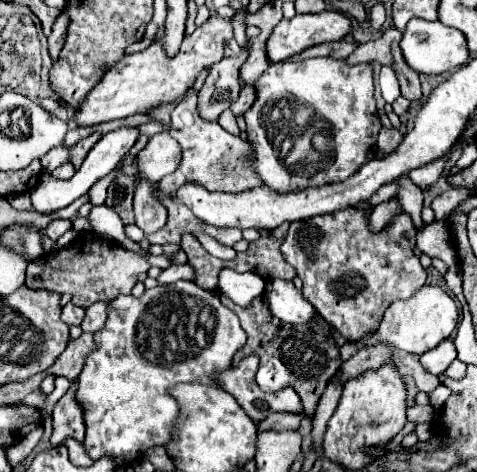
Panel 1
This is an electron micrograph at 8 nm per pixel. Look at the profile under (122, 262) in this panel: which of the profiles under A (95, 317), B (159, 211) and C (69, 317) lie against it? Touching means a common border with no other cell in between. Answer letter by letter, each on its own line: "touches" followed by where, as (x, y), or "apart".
A: touches (97, 301)
B: apart
C: touches (77, 305)

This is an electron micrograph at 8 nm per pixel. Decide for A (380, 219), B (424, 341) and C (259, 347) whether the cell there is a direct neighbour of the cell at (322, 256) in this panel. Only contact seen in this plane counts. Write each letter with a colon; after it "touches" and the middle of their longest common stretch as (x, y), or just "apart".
A: touches (369, 228)
B: touches (394, 301)
C: touches (324, 322)

